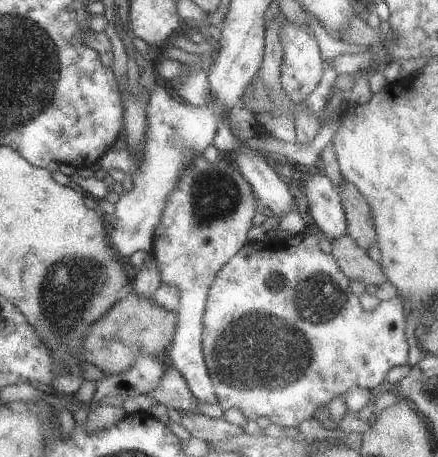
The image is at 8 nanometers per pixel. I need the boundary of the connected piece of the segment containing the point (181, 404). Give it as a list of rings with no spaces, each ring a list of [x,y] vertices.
[[[175,367],[164,371],[157,388],[148,395],[169,409],[188,414],[198,412],[196,398],[191,394],[183,375]]]

